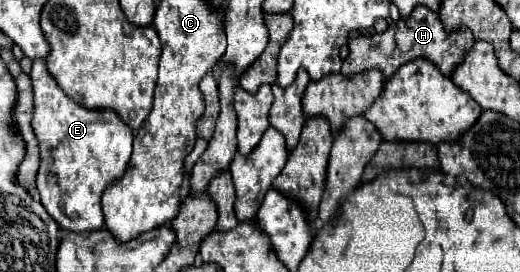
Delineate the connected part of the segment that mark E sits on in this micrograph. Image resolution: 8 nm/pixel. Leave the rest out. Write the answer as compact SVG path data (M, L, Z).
M34 60L30 70L32 86L34 86L34 116L32 116L32 128L36 138L40 140L40 172L38 172L38 196L48 214L70 232L92 232L100 230L104 226L100 198L104 188L118 180L122 172L128 166L130 154L132 154L132 130L120 120L120 116L114 110L88 110L76 104L72 98L68 98L52 74L46 70L44 60Z

